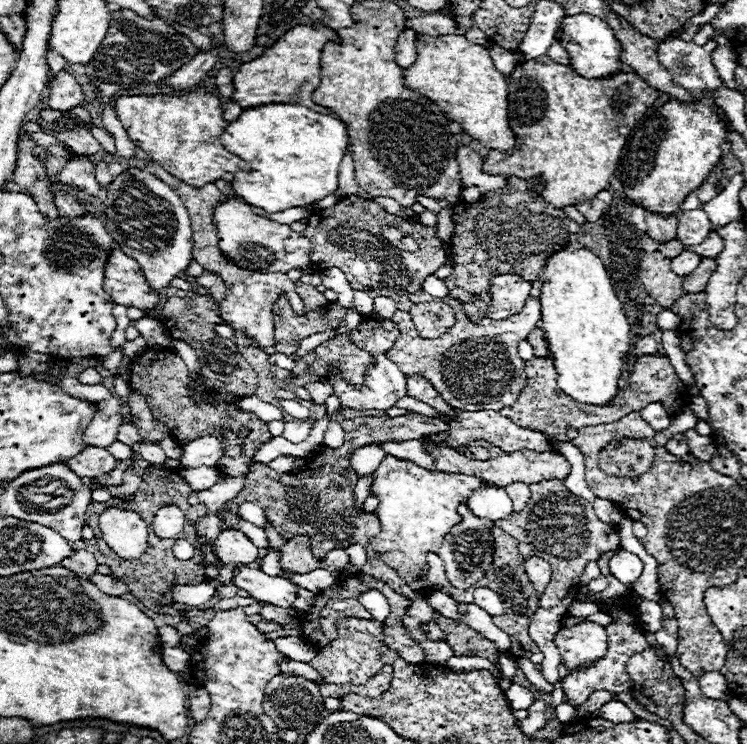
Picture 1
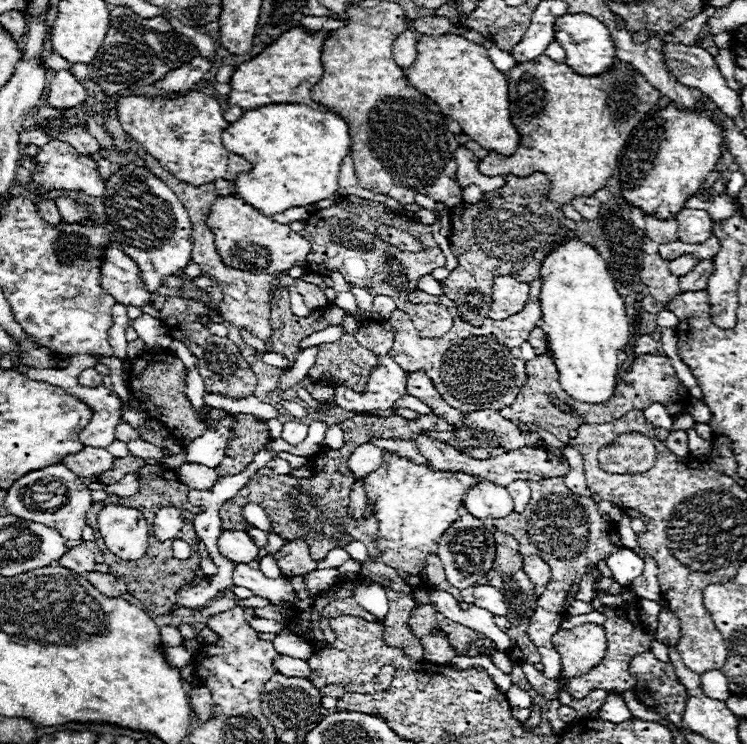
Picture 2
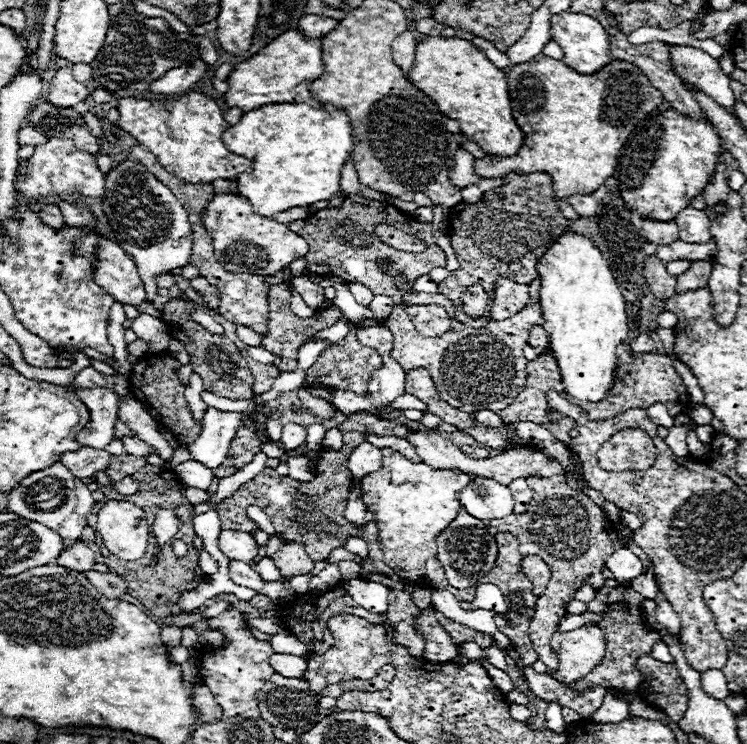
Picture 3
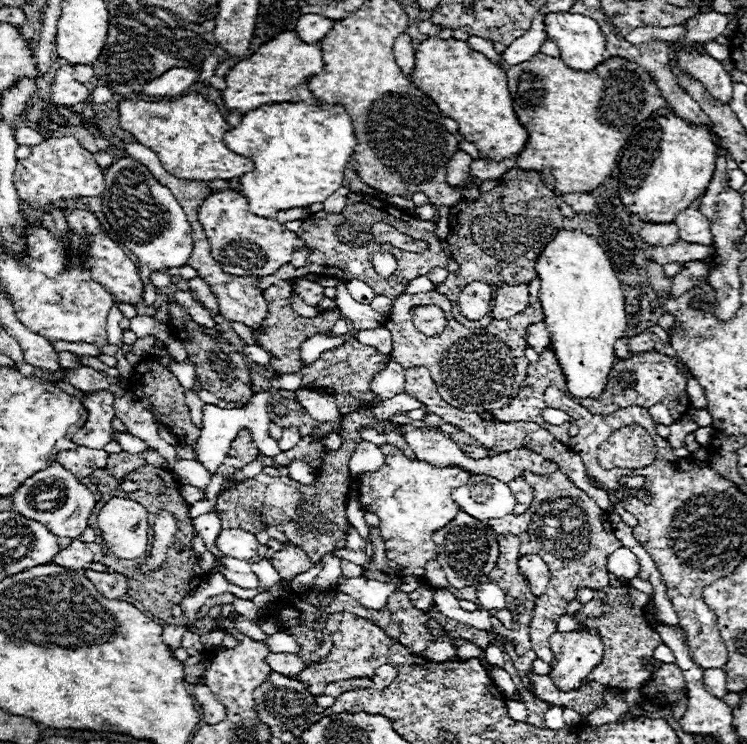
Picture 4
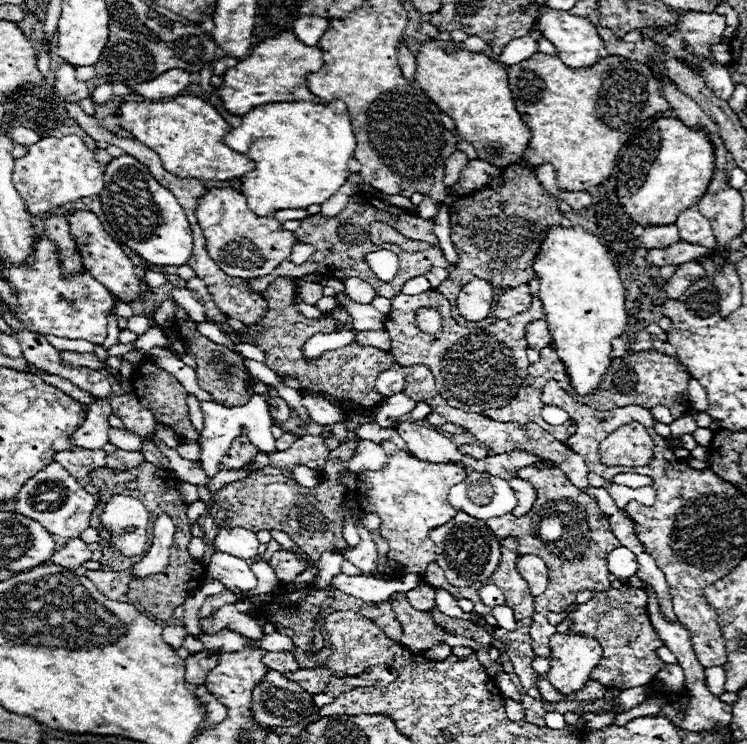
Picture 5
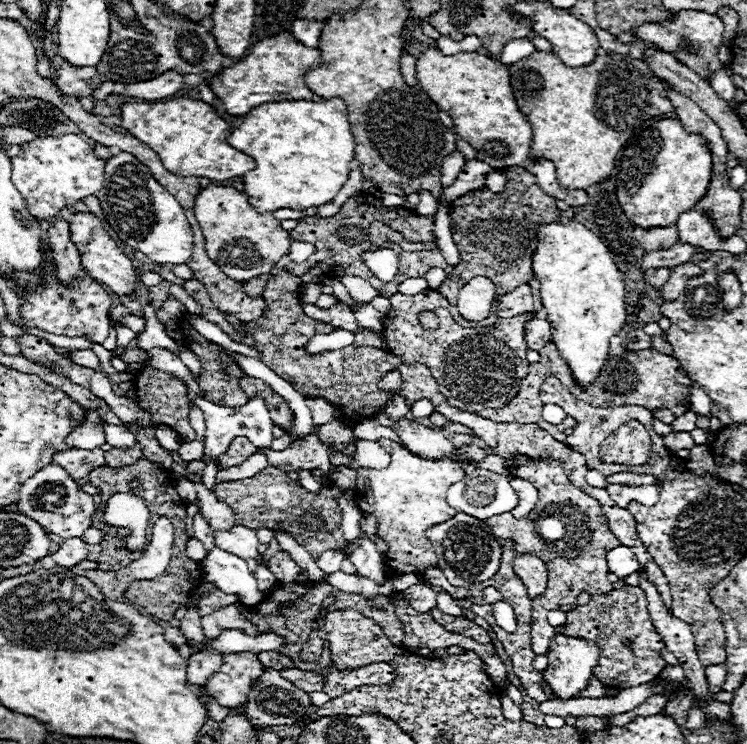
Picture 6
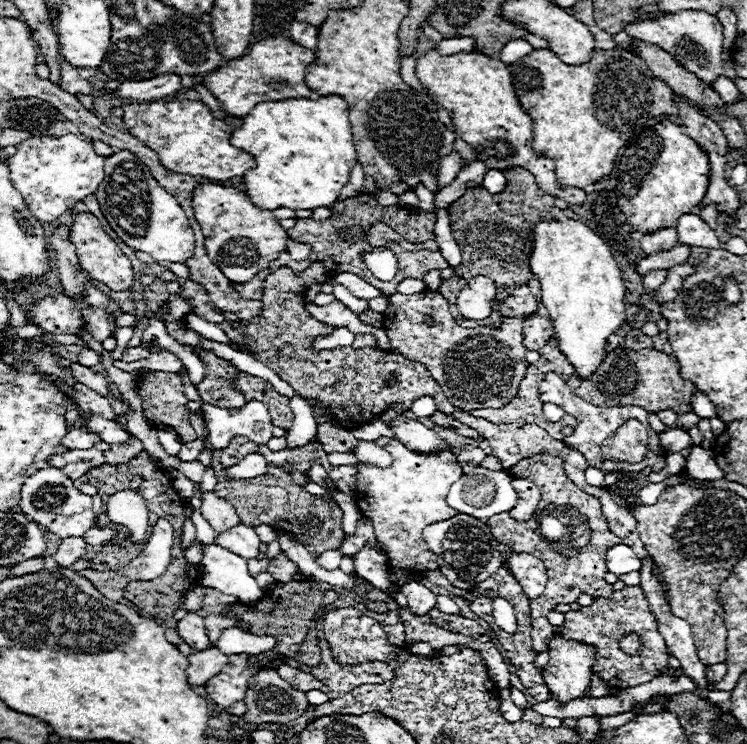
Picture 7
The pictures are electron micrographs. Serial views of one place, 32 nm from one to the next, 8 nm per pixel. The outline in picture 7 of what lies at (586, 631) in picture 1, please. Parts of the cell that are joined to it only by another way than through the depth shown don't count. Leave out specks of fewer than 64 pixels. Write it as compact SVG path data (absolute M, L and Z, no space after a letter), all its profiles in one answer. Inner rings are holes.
M556 636L550 644L550 662L544 668L544 680L556 702L586 698L594 666L594 648Z

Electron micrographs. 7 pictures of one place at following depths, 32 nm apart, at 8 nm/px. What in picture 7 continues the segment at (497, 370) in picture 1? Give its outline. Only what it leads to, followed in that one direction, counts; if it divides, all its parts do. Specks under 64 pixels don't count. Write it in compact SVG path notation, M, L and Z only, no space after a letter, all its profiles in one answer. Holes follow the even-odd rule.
M396 292L388 296L388 310L382 316L392 350L408 360L424 364L450 404L462 410L474 410L478 406L506 406L506 402L518 394L518 386L528 368L528 362L524 360L526 346L522 322L524 318L504 318L496 328L462 328L452 318L448 302L438 292L420 292L410 296ZM426 316L434 320L432 326L424 322Z

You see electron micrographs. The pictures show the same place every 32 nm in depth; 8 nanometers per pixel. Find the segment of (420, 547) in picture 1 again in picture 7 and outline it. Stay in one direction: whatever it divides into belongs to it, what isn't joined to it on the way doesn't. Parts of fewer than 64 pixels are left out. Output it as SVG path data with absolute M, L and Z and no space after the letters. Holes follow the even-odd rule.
M378 438L378 446L388 450L394 456L394 462L388 468L376 468L370 464L358 466L358 488L354 500L362 516L372 518L374 534L388 552L392 566L406 570L436 570L438 558L428 548L422 530L428 524L442 522L456 514L454 508L446 504L446 494L452 482L462 476L462 468L456 462L456 456L450 450L440 450L436 454L422 454L406 448L394 438Z

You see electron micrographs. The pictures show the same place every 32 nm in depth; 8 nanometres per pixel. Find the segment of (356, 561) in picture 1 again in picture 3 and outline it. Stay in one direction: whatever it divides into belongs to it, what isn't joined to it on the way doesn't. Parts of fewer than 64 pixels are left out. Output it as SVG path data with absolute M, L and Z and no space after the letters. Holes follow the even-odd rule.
M350 536L350 538L348 538L348 542L346 542L346 550L354 552L354 554L360 554L362 558L368 554L368 546L366 546L366 542L364 542L362 538L358 538L358 536Z

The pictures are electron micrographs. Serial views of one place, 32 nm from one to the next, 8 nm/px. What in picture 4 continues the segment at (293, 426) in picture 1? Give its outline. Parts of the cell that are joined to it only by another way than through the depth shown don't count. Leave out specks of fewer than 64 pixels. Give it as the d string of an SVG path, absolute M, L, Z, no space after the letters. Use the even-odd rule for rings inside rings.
M286 428L282 432L282 438L278 440L278 448L280 450L290 450L292 446L296 446L302 440L302 434L298 432L298 428Z

